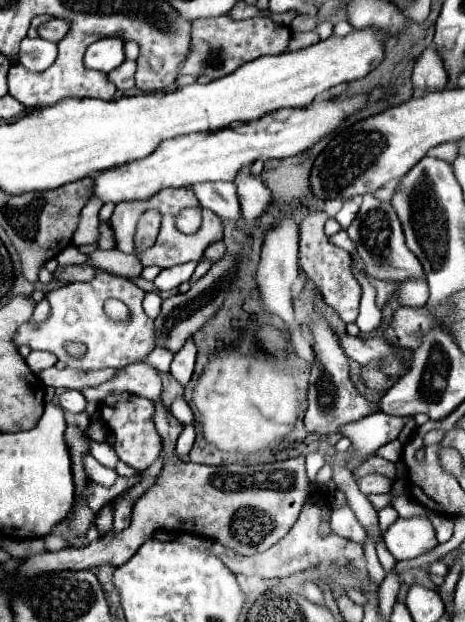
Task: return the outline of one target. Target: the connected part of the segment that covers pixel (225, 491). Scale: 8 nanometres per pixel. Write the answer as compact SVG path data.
M162 402L156 404L154 422L162 444L166 446L166 466L156 484L140 500L136 500L130 526L118 534L102 536L100 540L84 548L30 554L20 564L16 580L54 570L86 570L100 564L120 566L128 562L132 554L136 554L136 550L156 530L208 536L210 540L216 540L244 556L268 550L290 532L310 494L310 480L306 476L304 456L256 466L200 466L192 462L180 462L174 460L174 446L176 438L182 432L182 424L170 414L170 410Z

